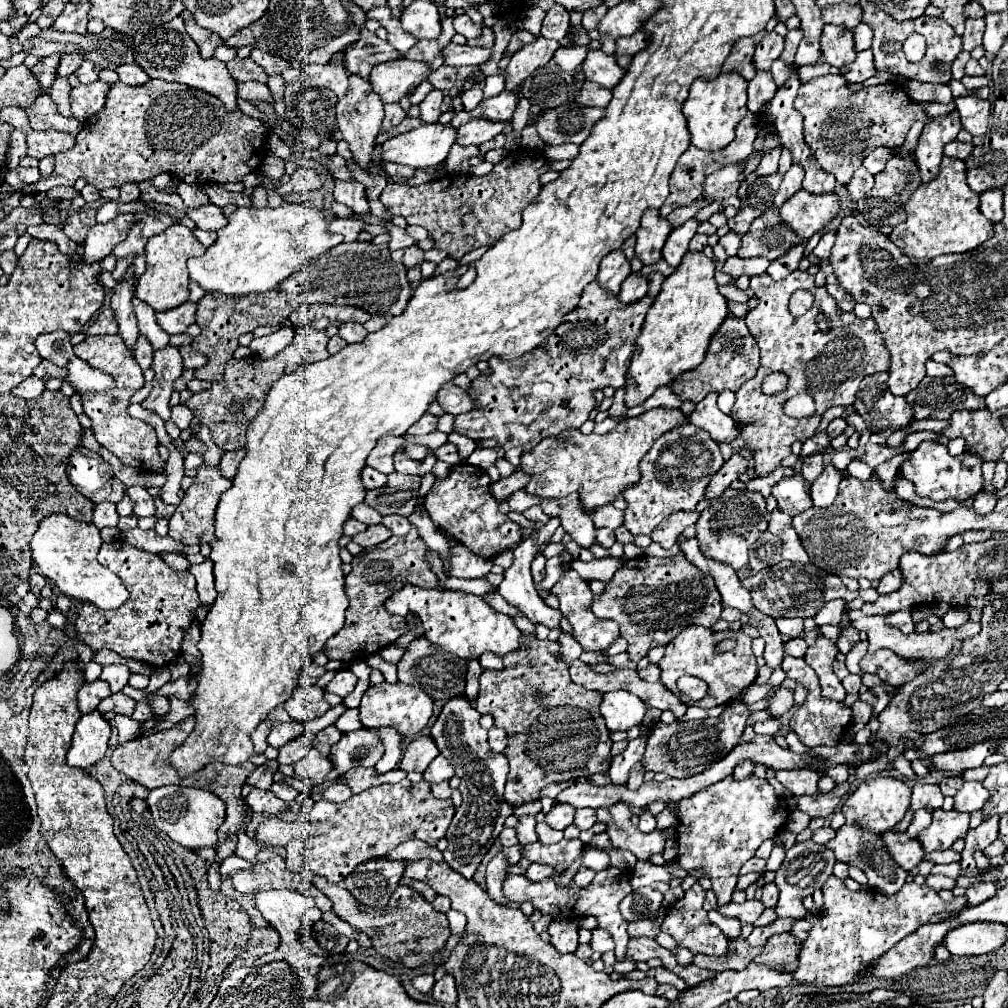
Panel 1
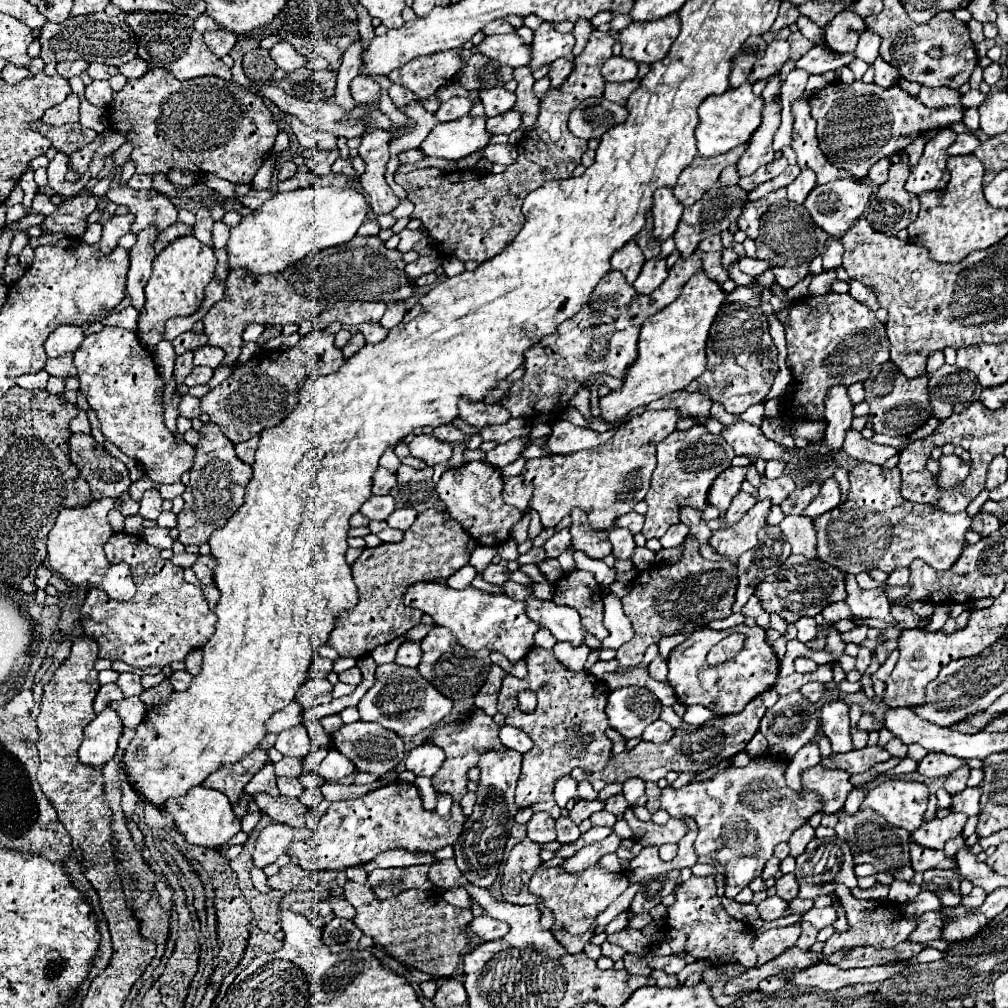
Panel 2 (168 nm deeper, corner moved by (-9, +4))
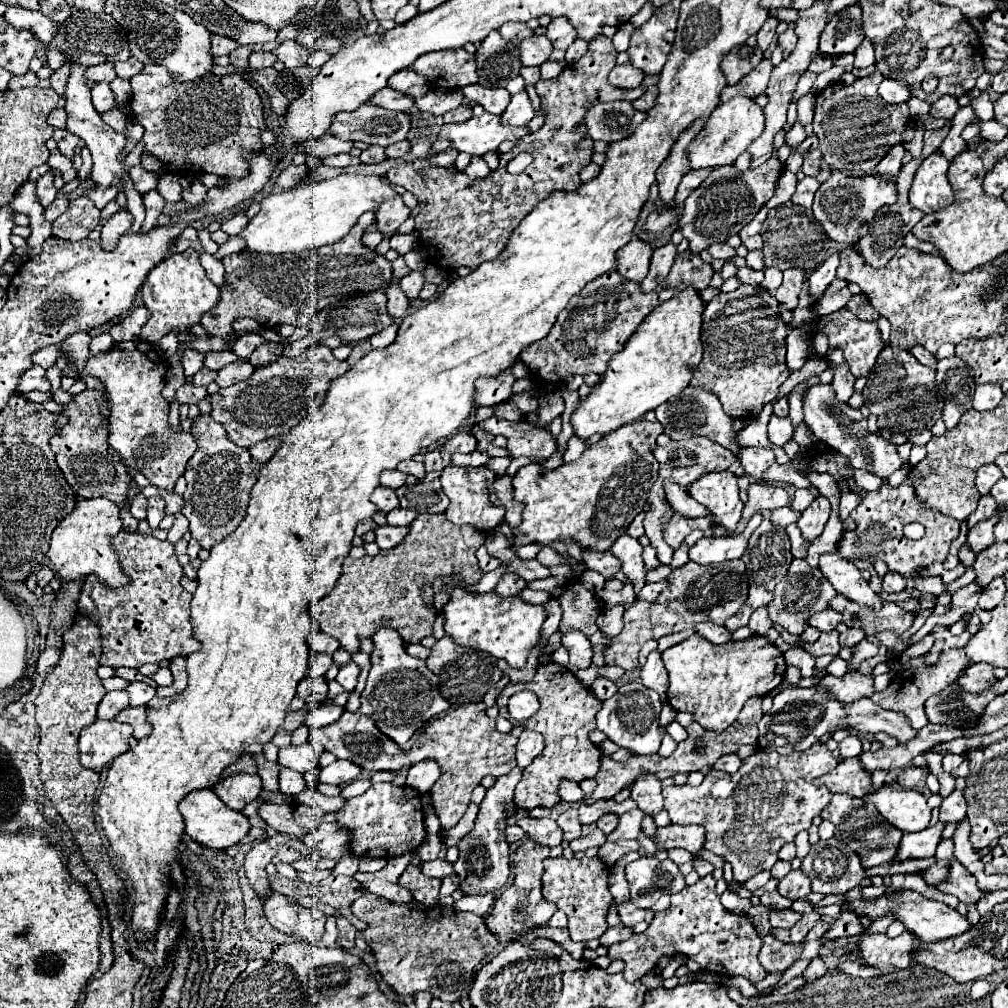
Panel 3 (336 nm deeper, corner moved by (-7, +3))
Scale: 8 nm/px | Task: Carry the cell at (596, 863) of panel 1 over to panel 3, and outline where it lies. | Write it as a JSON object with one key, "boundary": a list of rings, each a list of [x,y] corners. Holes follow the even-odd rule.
{"boundary":[[[640,857],[626,865],[626,877],[630,883],[630,903],[640,909],[650,909],[662,895],[678,893],[684,889],[684,877],[678,871],[678,865],[670,859],[656,859],[656,857]]]}

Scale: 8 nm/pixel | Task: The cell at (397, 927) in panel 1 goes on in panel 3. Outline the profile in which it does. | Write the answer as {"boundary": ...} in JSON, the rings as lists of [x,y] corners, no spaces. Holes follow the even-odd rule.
{"boundary":[[[366,891],[354,905],[350,907],[352,913],[368,923],[368,927],[362,931],[362,939],[368,943],[376,957],[378,971],[382,975],[382,981],[388,983],[396,993],[400,995],[414,995],[418,991],[428,991],[432,997],[438,997],[442,1001],[462,1001],[466,999],[466,993],[474,981],[474,973],[484,957],[494,953],[498,939],[486,929],[484,919],[474,913],[462,913],[454,907],[444,905],[422,905],[420,901],[410,903],[394,903],[386,897],[374,895]]]}

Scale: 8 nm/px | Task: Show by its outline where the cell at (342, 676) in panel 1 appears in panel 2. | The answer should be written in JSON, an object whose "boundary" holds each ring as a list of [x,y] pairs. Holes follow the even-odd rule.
{"boundary":[[[354,666],[354,668],[346,670],[346,672],[340,672],[338,678],[340,678],[340,682],[344,682],[344,684],[354,684],[354,686],[358,686],[360,680],[362,680],[362,674],[360,674],[360,670]]]}

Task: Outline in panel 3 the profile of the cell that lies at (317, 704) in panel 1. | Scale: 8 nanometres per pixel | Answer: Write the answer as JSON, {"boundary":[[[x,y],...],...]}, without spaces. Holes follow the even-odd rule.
{"boundary":[[[304,677],[296,693],[304,703],[322,703],[328,697],[328,681],[324,677]]]}

